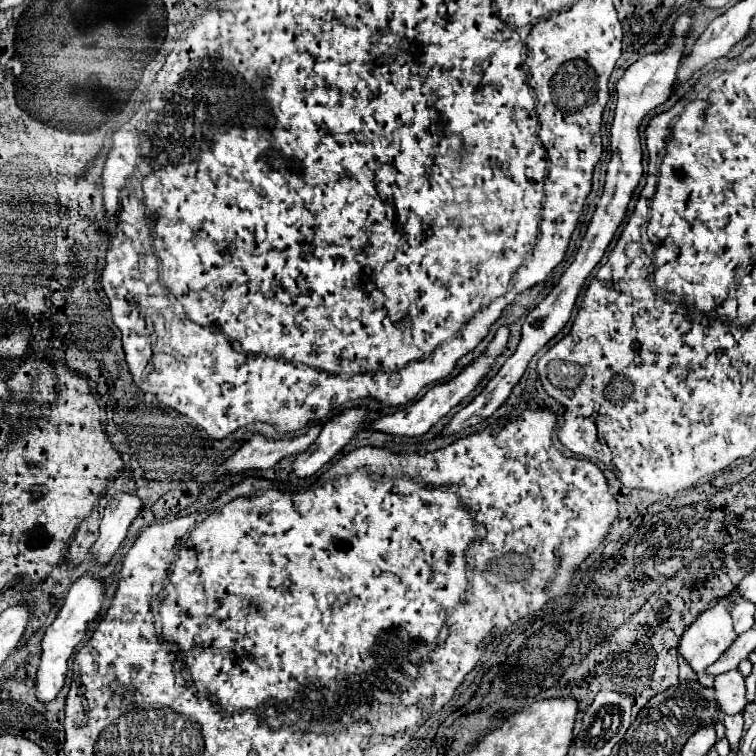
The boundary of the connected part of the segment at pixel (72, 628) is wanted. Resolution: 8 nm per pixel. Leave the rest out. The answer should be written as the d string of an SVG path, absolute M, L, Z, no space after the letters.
M91 573L83 575L79 581L75 581L65 595L65 601L55 617L55 621L47 627L43 641L41 641L41 661L37 667L37 677L35 677L35 695L41 703L49 703L57 697L61 687L65 685L65 675L67 675L67 661L73 655L75 647L83 641L85 633L93 625L101 603L105 599L105 589L107 585L103 581L97 581Z

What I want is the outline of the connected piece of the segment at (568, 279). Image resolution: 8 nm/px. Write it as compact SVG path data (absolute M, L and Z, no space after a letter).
M685 13L677 19L675 23L675 35L671 39L671 45L661 51L661 53L653 53L653 55L645 55L639 61L635 61L625 75L619 79L617 83L617 107L615 107L615 117L611 123L611 161L607 165L607 175L605 175L605 189L601 199L595 205L595 213L591 217L591 223L585 231L585 237L581 241L581 247L573 259L573 263L567 267L567 271L561 275L559 283L551 289L551 293L527 315L523 329L521 329L521 343L517 347L517 351L511 355L511 359L505 361L505 365L499 369L499 373L483 387L483 391L465 407L459 409L453 419L449 421L449 425L443 427L443 431L439 433L439 437L447 437L447 435L455 435L467 427L475 427L479 425L483 419L491 417L511 395L513 387L517 385L517 381L523 377L527 363L531 361L531 357L543 349L563 327L565 323L571 319L571 311L573 305L577 301L577 295L585 283L585 279L589 277L589 273L595 269L595 265L603 259L617 227L621 225L621 221L625 219L627 213L627 205L629 199L633 195L633 191L637 189L637 185L641 183L643 177L643 153L641 153L641 139L639 139L639 125L643 121L643 117L655 109L657 105L665 103L671 95L671 87L675 81L675 73L679 67L679 61L683 57L683 43L685 43L685 35L689 33L689 23L691 23L691 13Z

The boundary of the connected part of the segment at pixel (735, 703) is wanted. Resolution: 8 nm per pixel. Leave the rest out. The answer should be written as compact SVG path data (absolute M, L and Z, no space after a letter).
M737 669L717 675L713 689L715 689L717 709L723 715L741 713L743 707L747 705L747 701L745 701L745 679Z

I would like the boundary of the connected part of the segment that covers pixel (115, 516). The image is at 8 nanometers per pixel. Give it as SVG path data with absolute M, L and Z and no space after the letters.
M117 493L109 501L109 505L105 507L105 515L101 519L99 537L89 549L97 567L105 567L111 561L113 553L119 549L131 521L139 515L141 507L143 507L141 499L129 493Z

